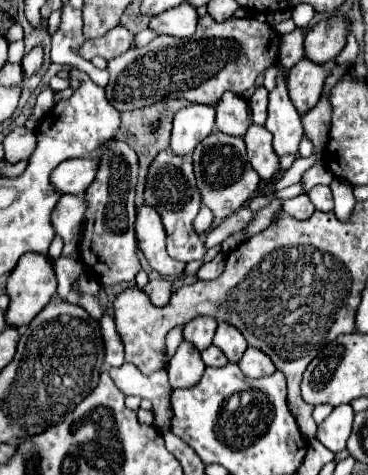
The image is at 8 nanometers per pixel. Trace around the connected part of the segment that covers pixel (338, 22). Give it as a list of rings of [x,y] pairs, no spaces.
[[[333,16],[329,20],[313,26],[305,36],[305,58],[315,64],[333,62],[345,46],[345,36],[349,34],[349,22],[343,16]]]

